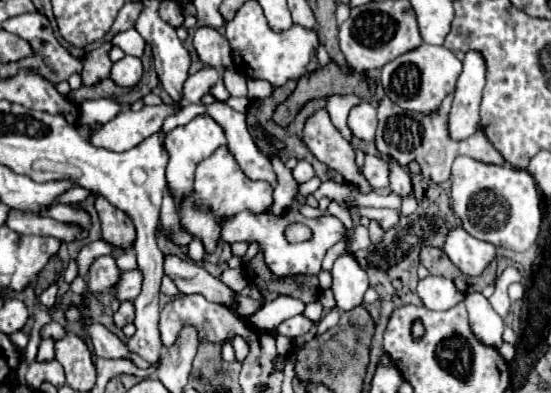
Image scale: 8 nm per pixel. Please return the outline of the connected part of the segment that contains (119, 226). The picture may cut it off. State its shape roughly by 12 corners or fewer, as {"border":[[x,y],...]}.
{"border":[[100,194],[94,206],[102,238],[116,248],[136,240],[132,218]]}

